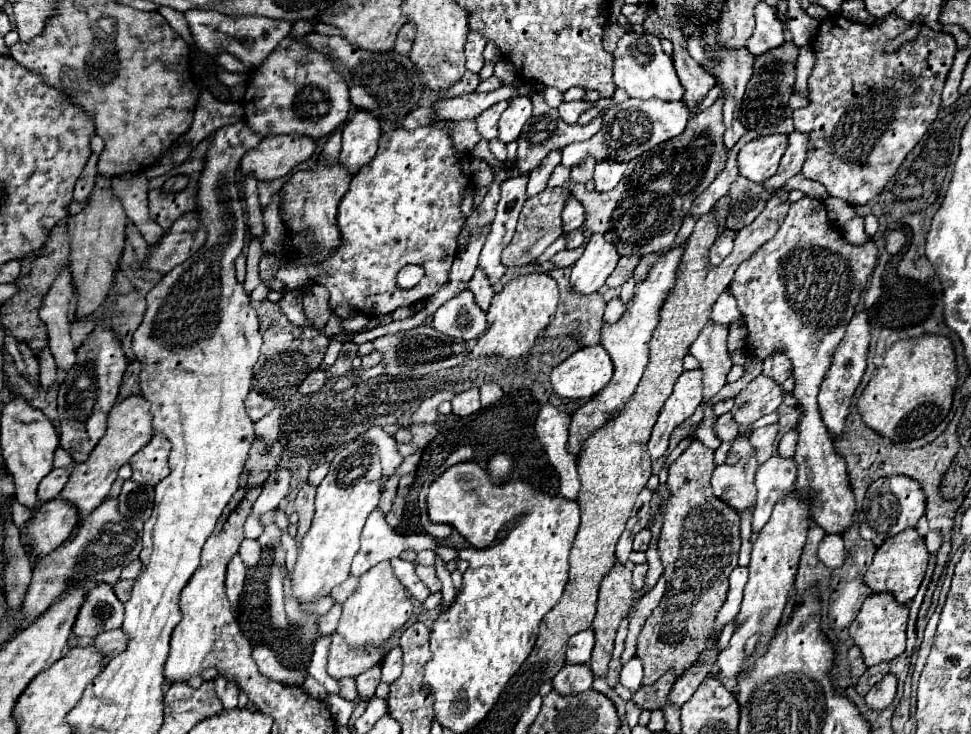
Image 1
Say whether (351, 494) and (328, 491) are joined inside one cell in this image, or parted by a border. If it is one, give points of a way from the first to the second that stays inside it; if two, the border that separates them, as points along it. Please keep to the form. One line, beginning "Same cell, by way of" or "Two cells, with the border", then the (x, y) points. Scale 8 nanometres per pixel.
Same cell, by way of (340, 493)

